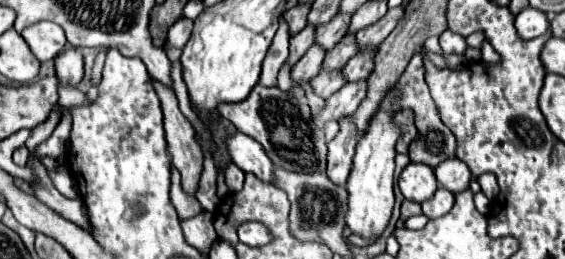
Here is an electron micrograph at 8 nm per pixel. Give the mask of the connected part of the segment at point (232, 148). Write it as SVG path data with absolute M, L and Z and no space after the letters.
M236 131L236 135L228 139L228 151L230 151L232 161L244 173L252 173L264 183L274 183L274 163L262 151L262 145L252 141L252 137Z

